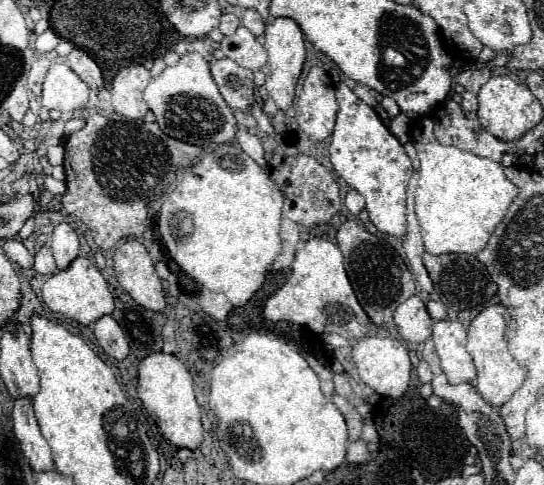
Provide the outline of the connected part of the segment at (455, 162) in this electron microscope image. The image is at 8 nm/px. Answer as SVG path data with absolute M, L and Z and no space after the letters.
M422 118L418 122L420 132L414 136L414 148L420 158L420 178L418 178L418 188L416 188L416 216L420 224L420 232L424 238L426 252L430 254L446 254L446 252L456 252L456 254L478 254L494 234L494 228L502 222L508 206L518 194L518 188L506 178L502 164L490 160L490 158L480 158L472 152L464 152L456 146L444 146L434 138L432 132L432 122L428 118Z

